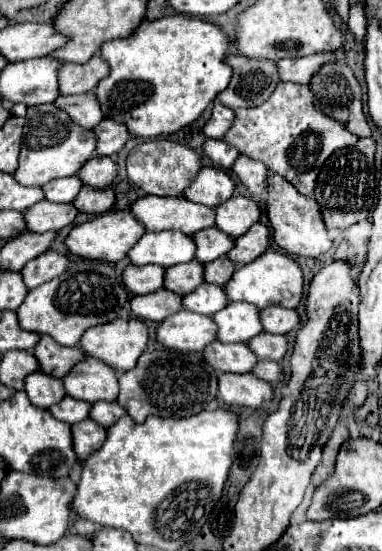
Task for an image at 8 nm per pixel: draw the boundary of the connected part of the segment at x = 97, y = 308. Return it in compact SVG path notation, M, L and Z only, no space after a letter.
M73 258L71 264L73 272L69 268L51 282L31 290L23 306L17 310L21 328L49 334L63 346L77 346L87 328L119 318L119 312L129 304L129 290L125 288L121 274L117 274L115 264L85 258Z

